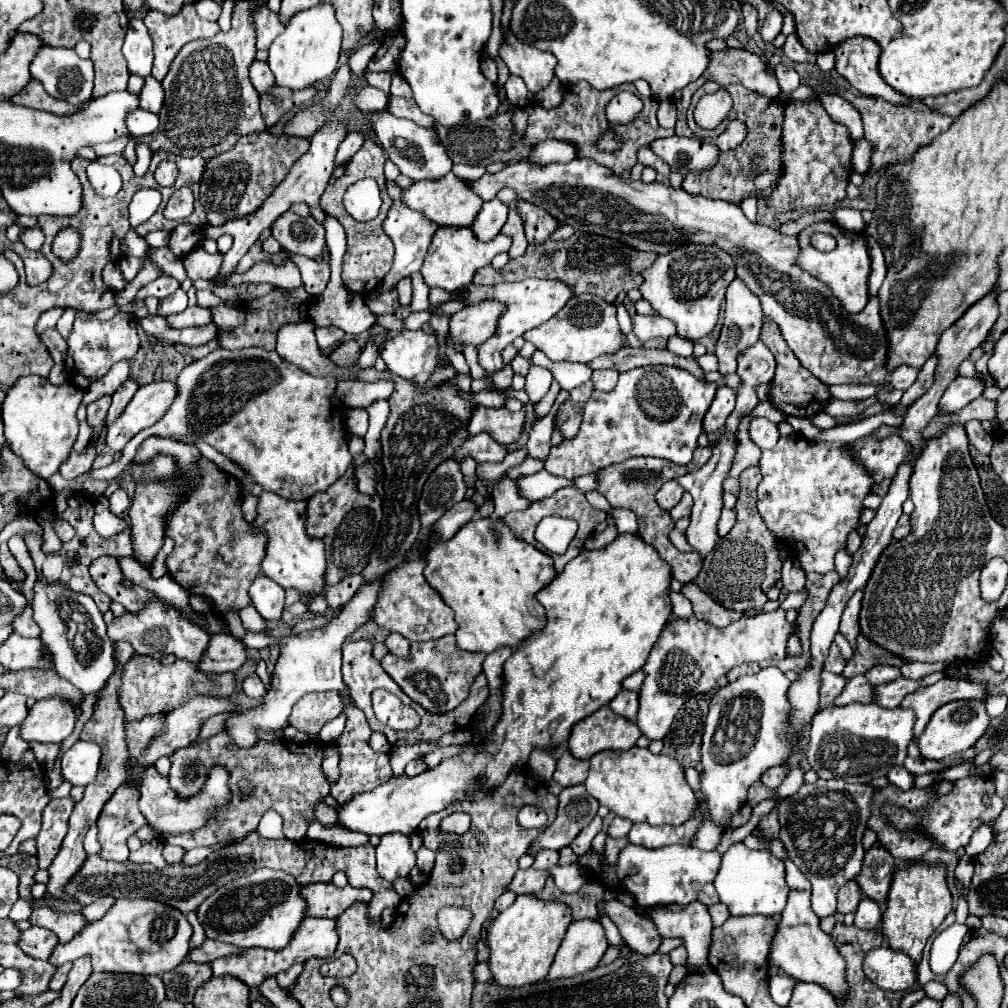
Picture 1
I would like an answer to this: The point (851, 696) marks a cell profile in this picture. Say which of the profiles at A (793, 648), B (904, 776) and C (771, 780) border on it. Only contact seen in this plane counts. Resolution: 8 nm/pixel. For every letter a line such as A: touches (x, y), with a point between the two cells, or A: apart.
A: apart
B: apart
C: apart

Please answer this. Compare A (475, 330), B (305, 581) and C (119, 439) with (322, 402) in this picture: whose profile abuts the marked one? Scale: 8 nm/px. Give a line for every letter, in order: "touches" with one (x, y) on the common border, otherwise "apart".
A: apart
B: touches (283, 496)
C: touches (156, 421)

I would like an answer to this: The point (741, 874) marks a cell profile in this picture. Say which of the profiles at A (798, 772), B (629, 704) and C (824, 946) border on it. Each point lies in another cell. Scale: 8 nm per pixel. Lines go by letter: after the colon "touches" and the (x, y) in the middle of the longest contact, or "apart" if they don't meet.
A: apart
B: apart
C: touches (786, 901)

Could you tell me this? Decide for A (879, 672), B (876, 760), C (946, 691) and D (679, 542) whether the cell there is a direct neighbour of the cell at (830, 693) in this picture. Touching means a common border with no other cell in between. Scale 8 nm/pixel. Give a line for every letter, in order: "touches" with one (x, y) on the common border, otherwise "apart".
A: apart
B: touches (826, 707)
C: apart
D: apart

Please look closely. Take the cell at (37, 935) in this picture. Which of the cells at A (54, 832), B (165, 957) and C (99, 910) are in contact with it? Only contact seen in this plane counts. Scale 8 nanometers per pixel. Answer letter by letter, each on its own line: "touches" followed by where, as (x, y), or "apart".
A: apart
B: touches (53, 951)
C: apart

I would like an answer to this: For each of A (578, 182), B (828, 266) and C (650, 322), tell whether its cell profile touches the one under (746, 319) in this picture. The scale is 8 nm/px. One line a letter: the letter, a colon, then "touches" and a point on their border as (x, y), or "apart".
A: touches (753, 293)
B: apart
C: apart

